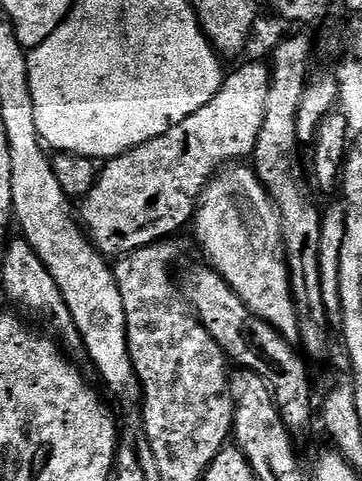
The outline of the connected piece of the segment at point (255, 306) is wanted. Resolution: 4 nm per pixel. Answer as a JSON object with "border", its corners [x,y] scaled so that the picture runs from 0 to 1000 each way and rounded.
{"border":[[[633,341],[577,372],[541,422],[528,478],[544,484],[544,503],[566,526],[564,543],[599,563],[599,572],[660,615],[660,624],[682,632],[693,651],[707,661],[724,661],[743,678],[757,678],[785,703],[818,705],[826,694],[820,628],[809,622],[798,553],[787,547],[776,451],[696,343]]]}

